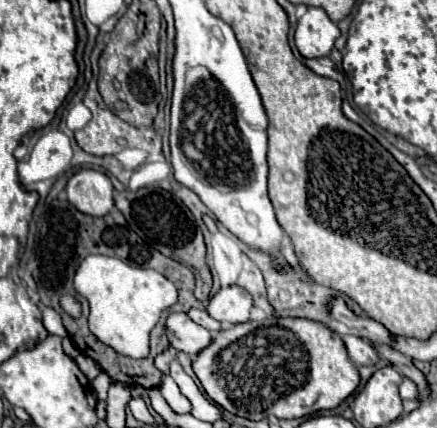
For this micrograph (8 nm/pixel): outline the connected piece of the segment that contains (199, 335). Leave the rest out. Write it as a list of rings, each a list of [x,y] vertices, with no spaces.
[[[170,313],[166,319],[166,335],[170,345],[176,351],[182,351],[186,355],[198,355],[198,351],[206,349],[214,335],[194,323],[186,313]]]

